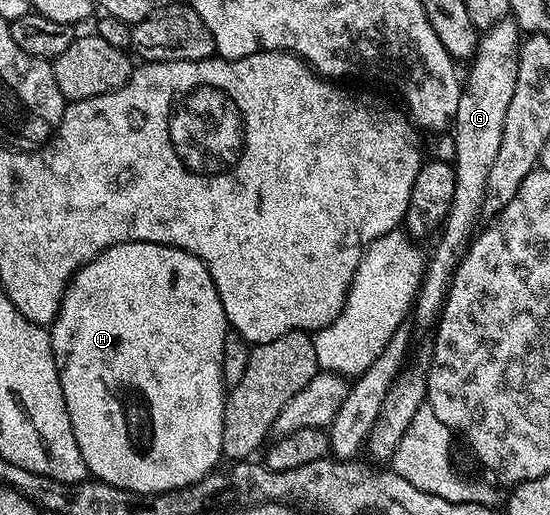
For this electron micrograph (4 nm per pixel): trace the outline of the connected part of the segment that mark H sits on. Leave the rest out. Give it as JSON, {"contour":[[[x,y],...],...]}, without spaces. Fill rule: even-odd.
{"contour":[[[121,242],[109,246],[91,262],[83,264],[66,285],[58,315],[49,327],[50,343],[60,376],[60,388],[64,388],[64,404],[68,408],[68,420],[72,420],[72,436],[76,436],[76,448],[84,456],[87,471],[97,481],[107,482],[116,488],[124,488],[133,494],[159,494],[179,490],[199,482],[204,476],[215,473],[222,453],[222,429],[226,411],[227,387],[222,385],[220,360],[224,356],[224,340],[228,323],[224,304],[216,292],[216,284],[208,268],[196,256],[175,246],[155,242]]]}

